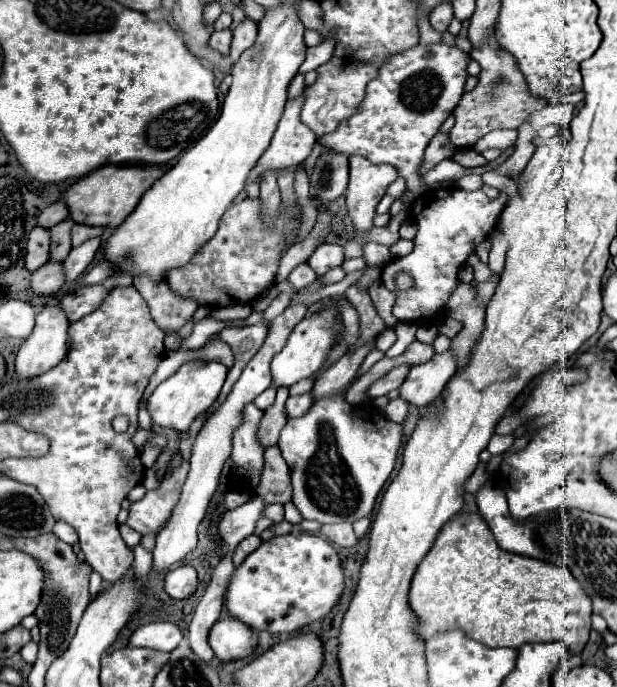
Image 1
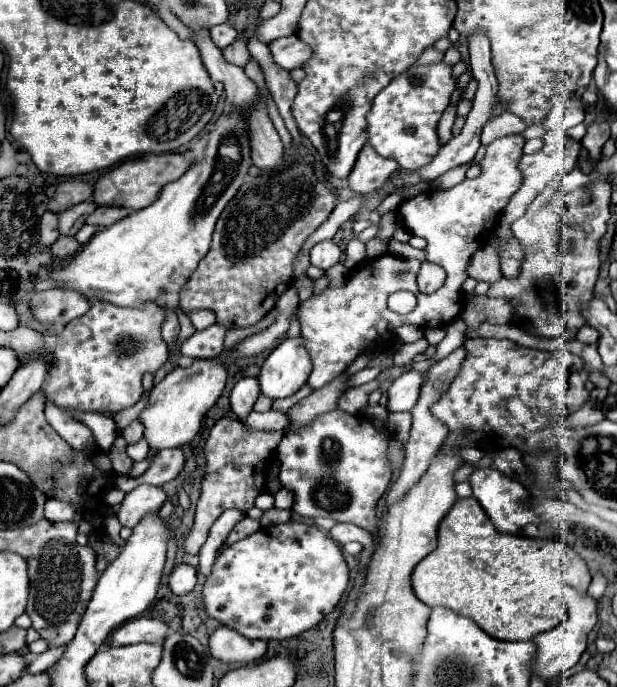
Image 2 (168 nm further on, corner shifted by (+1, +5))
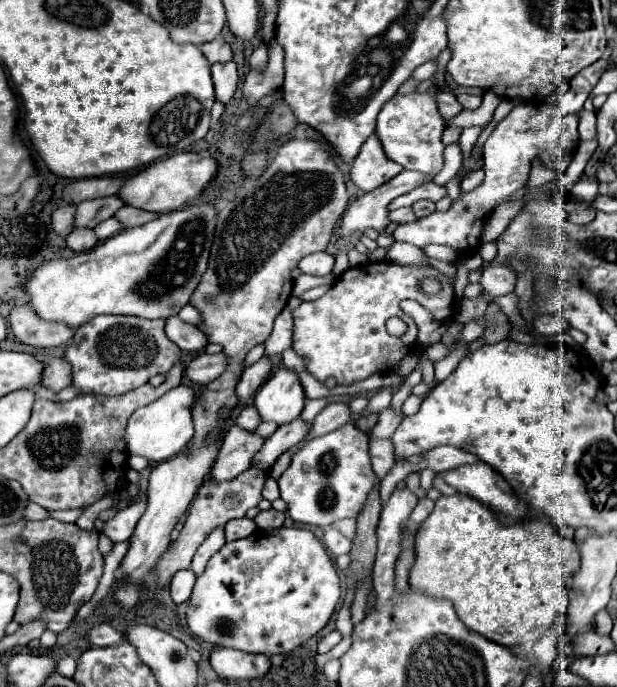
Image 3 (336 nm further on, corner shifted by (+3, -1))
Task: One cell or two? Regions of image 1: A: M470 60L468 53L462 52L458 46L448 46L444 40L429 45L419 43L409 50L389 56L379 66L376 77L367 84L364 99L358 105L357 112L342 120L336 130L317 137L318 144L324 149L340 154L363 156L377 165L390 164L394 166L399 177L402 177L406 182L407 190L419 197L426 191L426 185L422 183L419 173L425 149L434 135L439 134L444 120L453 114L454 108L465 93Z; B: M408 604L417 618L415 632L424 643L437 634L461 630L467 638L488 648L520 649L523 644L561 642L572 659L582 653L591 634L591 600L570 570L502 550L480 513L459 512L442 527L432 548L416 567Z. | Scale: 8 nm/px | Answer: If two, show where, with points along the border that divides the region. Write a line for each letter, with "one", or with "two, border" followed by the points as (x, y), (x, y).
A: one
B: one

